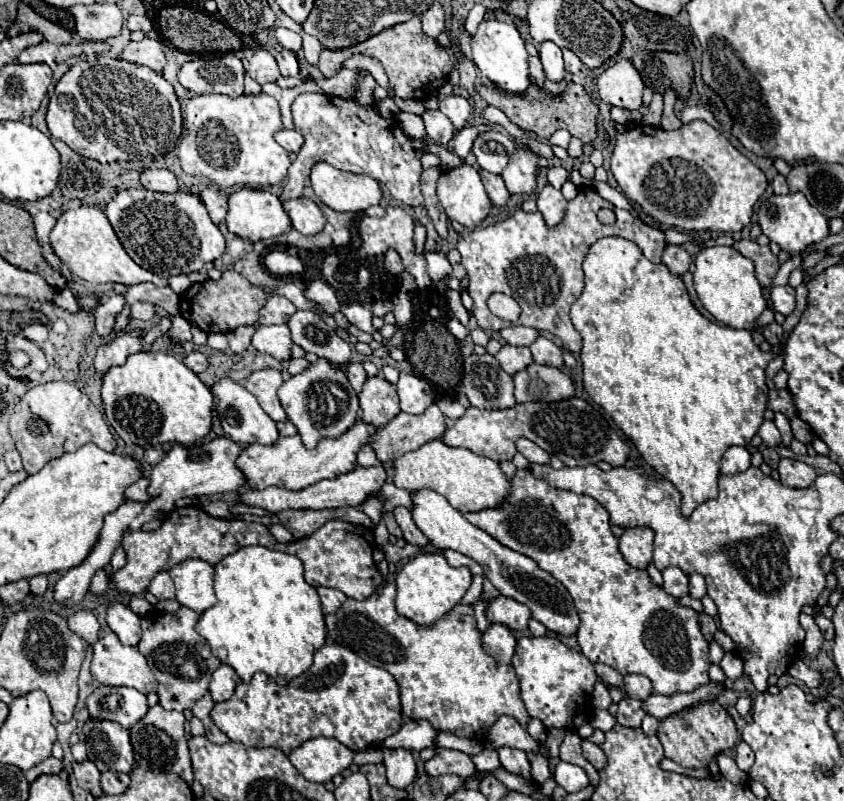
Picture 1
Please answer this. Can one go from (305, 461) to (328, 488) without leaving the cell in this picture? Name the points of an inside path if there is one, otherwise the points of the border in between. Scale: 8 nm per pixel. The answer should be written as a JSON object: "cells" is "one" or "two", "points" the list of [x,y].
{"cells":"two","points":[[294,491],[305,489],[305,487],[309,487],[309,485],[313,485],[313,483],[323,479],[335,479],[335,477],[350,471]]}

